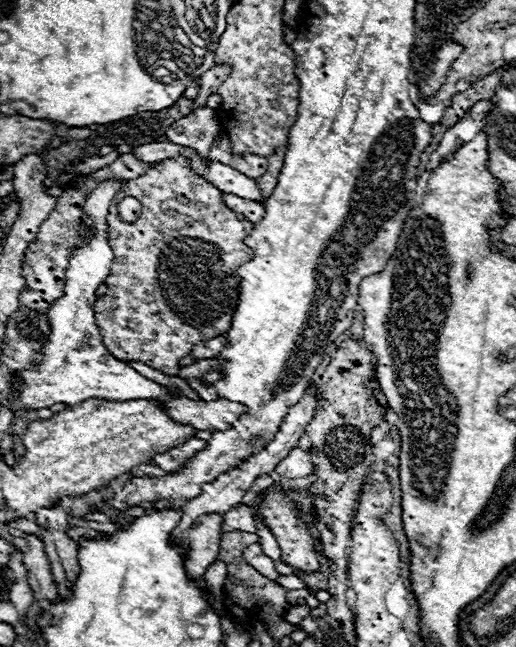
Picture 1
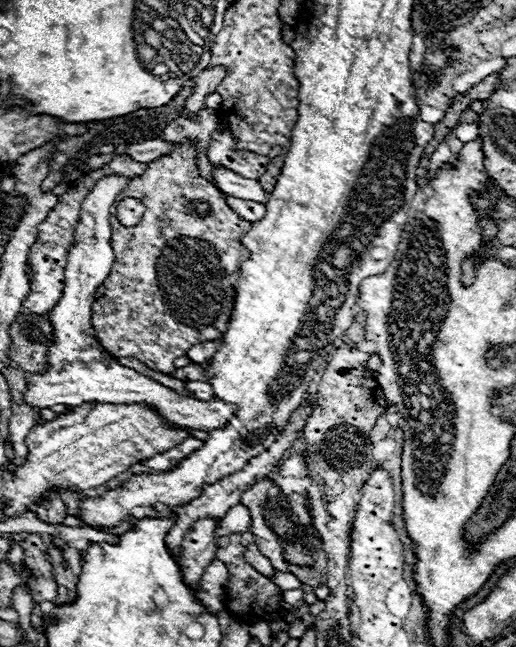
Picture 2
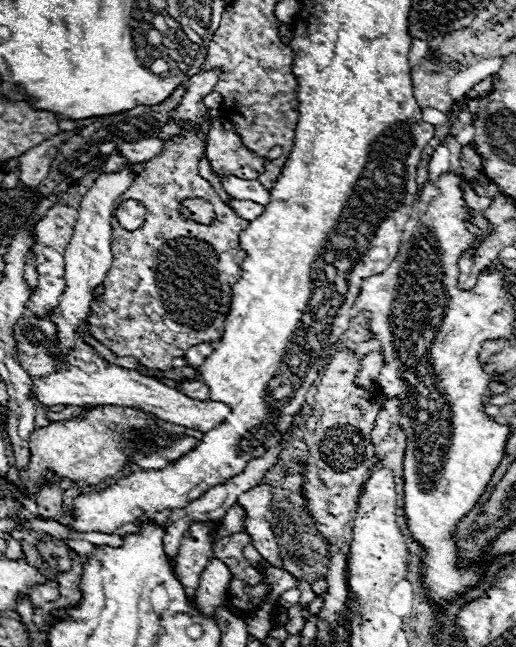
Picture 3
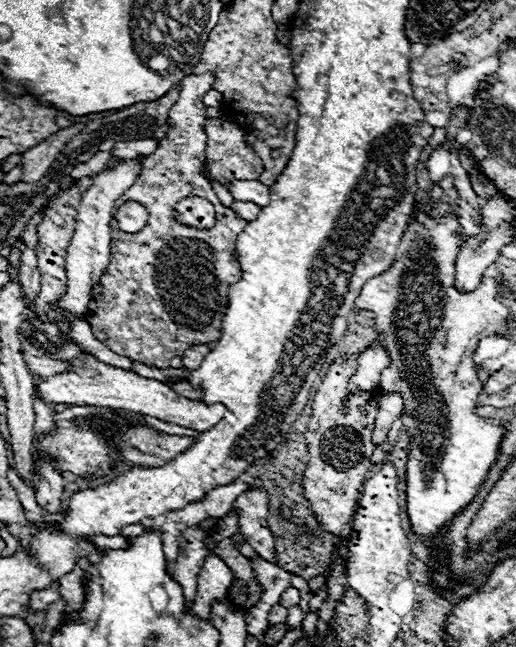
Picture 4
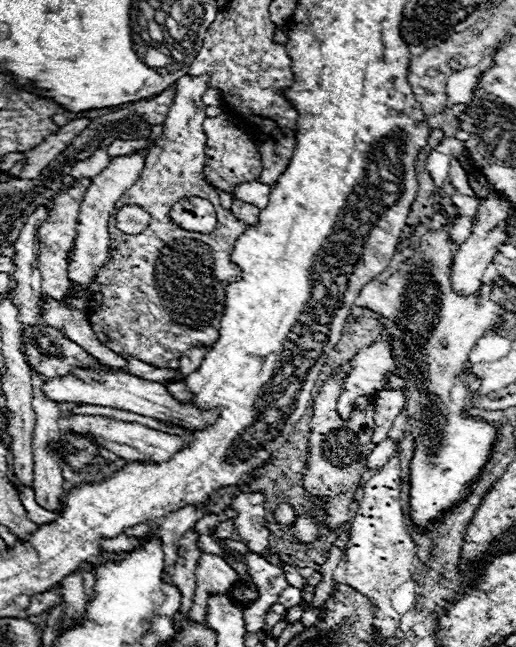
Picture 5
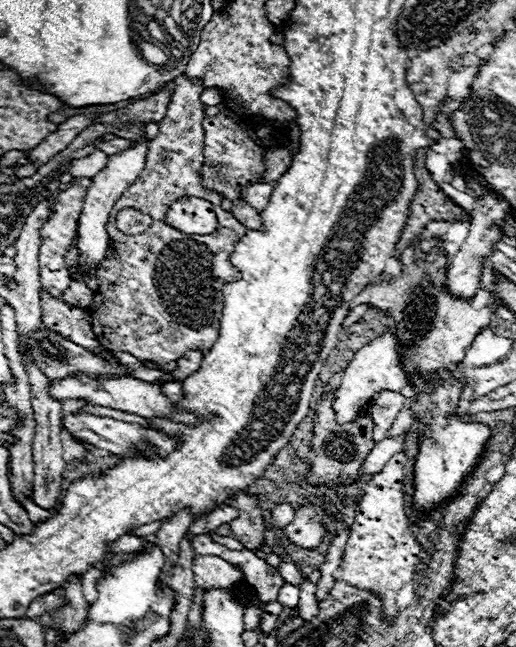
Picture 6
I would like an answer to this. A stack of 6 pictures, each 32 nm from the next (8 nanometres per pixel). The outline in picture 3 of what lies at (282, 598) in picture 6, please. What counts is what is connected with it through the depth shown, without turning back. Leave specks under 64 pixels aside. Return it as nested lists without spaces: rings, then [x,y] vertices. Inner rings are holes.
[[[292,588],[292,590],[288,590],[288,592],[284,592],[282,596],[280,596],[280,606],[282,608],[292,608],[292,606],[296,606],[300,602],[300,592],[296,590],[296,588]]]

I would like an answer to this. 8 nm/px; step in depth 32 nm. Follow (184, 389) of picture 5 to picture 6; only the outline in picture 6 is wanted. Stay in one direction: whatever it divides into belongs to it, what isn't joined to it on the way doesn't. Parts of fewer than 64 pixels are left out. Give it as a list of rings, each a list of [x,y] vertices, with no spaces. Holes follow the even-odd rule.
[[[164,382],[162,390],[170,400],[174,400],[174,402],[182,400],[182,384],[180,382]]]

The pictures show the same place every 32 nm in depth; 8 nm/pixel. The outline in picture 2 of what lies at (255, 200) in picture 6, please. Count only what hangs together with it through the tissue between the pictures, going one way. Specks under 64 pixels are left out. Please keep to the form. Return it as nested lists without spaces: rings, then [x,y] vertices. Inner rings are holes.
[[[214,166],[212,168],[212,178],[224,194],[230,194],[230,196],[236,196],[236,198],[242,198],[242,200],[256,200],[260,204],[266,204],[266,200],[268,200],[266,192],[258,184],[258,180],[244,178],[244,176],[236,174],[228,168]]]

